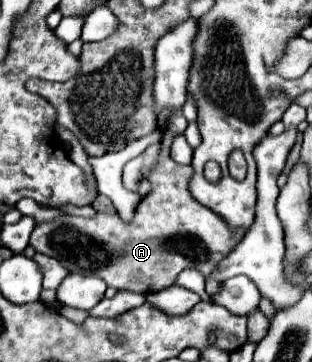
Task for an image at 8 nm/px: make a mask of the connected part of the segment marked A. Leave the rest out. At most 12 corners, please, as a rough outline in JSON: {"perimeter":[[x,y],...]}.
{"perimeter":[[168,118],[130,222],[64,214],[30,236],[68,272],[140,294],[210,276],[244,232],[190,196]]}

